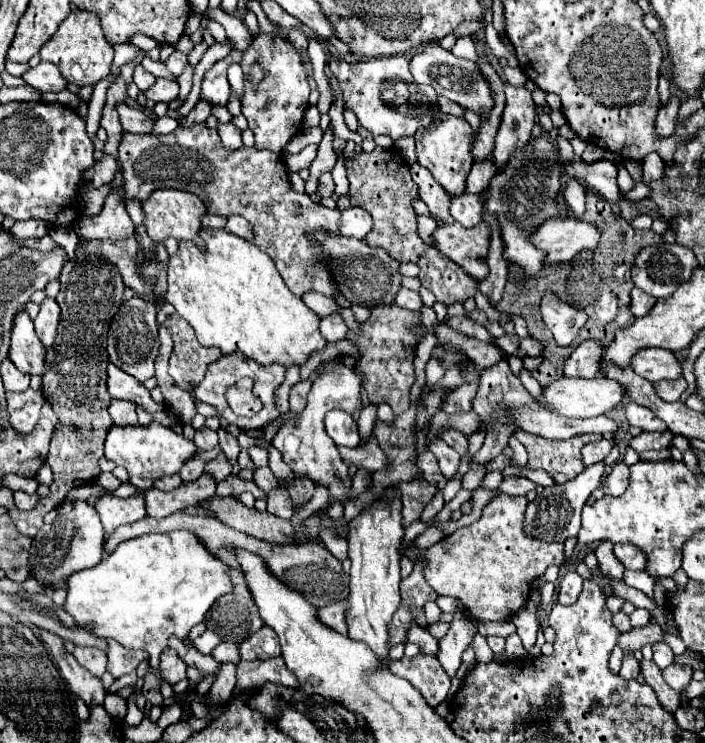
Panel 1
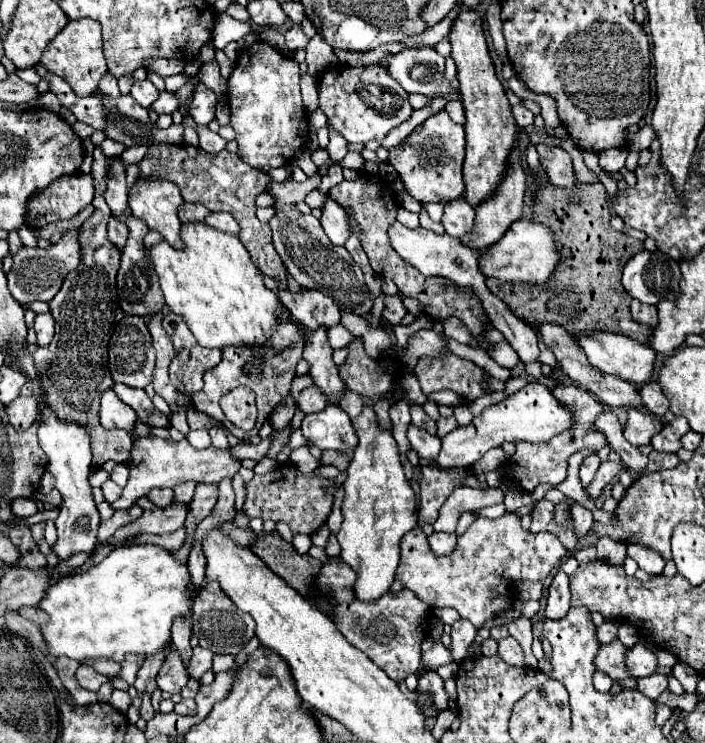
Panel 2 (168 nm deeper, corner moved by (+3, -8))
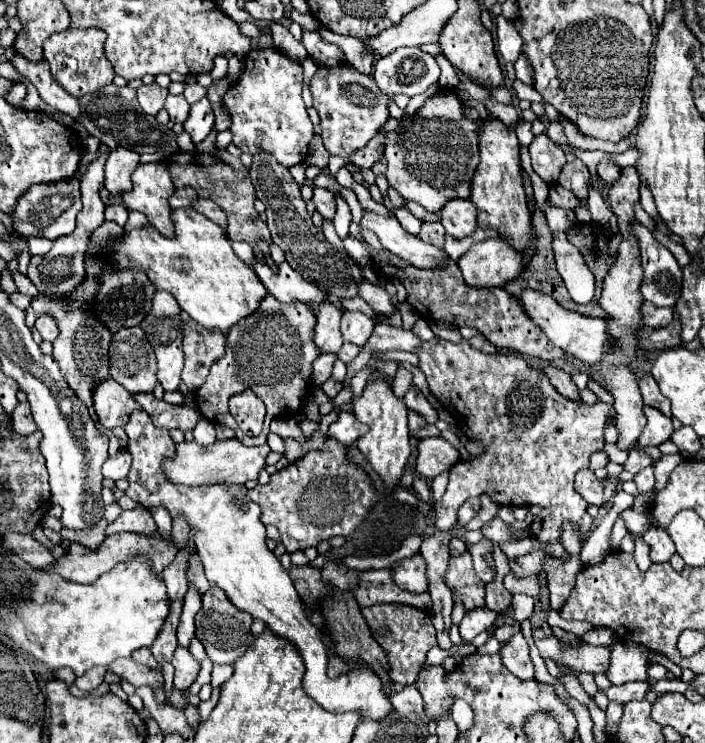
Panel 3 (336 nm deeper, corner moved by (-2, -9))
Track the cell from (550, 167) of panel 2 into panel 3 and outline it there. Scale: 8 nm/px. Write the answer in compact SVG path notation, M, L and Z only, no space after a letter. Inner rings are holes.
M540 134L530 144L530 156L532 156L532 168L534 172L548 184L556 184L560 178L560 172L566 164L564 150L554 144L546 134Z

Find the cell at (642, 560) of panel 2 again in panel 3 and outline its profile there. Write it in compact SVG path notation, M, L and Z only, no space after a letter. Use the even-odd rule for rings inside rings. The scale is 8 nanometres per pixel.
M650 526L644 534L642 534L642 540L650 546L650 560L654 564L658 562L668 562L670 556L676 552L670 536L666 530L660 530L656 526Z

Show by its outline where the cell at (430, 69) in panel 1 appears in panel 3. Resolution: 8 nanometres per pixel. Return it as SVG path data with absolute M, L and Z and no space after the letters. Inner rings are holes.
M400 48L374 64L374 78L384 94L416 96L438 82L440 66L422 48Z

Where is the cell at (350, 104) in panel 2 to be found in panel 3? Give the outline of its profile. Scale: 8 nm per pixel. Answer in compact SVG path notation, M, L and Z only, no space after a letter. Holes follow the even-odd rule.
M338 64L332 68L320 66L312 78L310 92L314 98L314 108L320 114L322 140L326 150L344 158L346 162L356 148L364 148L378 134L390 116L388 104L392 98L388 98L388 94L376 86L372 74L362 74L350 64Z

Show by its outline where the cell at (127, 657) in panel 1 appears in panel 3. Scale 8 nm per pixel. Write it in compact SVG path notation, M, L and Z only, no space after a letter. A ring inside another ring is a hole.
M140 648L140 650L136 650L136 652L132 654L132 658L134 658L138 664L148 666L150 670L156 670L156 668L158 668L156 660L154 660L154 658L152 658L152 654L150 654L150 648Z

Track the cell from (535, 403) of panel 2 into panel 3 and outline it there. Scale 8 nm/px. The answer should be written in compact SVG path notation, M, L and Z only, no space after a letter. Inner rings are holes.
M422 438L418 444L418 474L432 480L434 476L442 474L444 470L450 470L460 460L458 450L444 440L438 438Z

